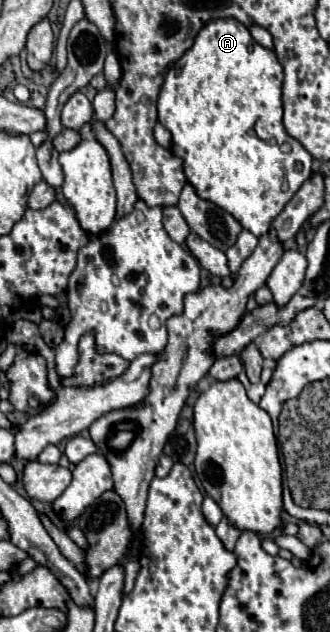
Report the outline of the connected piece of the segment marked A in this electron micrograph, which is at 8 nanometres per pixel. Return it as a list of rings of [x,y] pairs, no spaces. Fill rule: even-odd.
[[[227,18],[225,22],[207,22],[199,30],[193,46],[167,72],[157,99],[158,121],[173,134],[171,150],[183,160],[185,176],[197,194],[227,210],[257,238],[269,232],[271,220],[311,176],[313,156],[283,126],[281,88],[283,66],[275,52],[257,44],[245,24]],[[285,142],[293,146],[289,154],[277,150]]]

